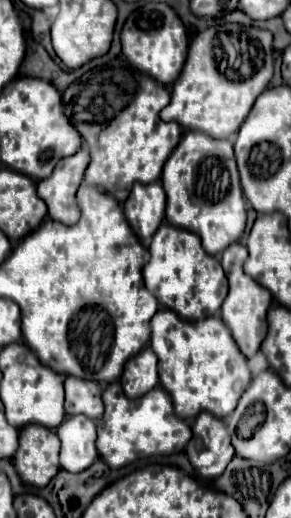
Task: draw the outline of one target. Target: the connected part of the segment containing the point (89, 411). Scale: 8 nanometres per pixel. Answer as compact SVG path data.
M66 377L66 413L68 415L86 415L90 419L100 419L104 413L102 405L102 389L96 381L80 381L78 377Z

